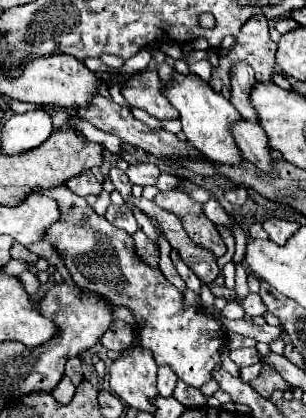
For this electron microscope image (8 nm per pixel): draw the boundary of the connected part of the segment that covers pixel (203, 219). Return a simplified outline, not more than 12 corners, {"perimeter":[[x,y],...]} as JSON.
{"perimeter":[[181,188],[155,196],[155,204],[177,214],[191,240],[225,254],[217,226]]}

